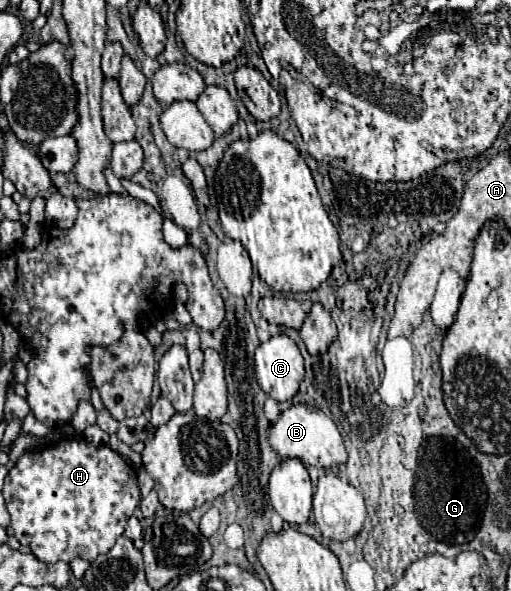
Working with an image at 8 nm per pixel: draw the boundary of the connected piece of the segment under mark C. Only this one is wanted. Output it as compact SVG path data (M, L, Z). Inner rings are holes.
M271 336L255 350L255 376L263 392L277 402L291 400L303 378L303 356L297 344L285 336Z

